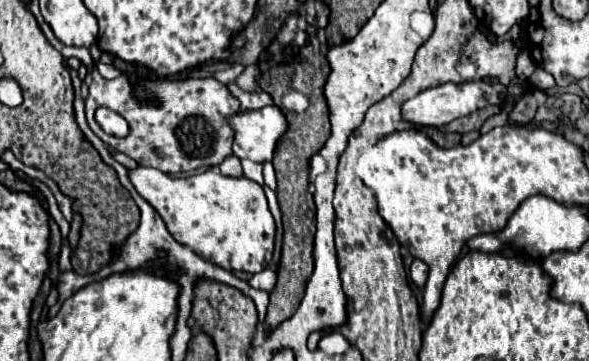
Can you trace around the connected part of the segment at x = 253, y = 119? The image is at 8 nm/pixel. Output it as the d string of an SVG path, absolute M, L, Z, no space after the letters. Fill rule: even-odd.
M275 104L259 110L239 110L227 120L235 132L233 154L261 164L273 158L277 140L287 130L287 118Z

